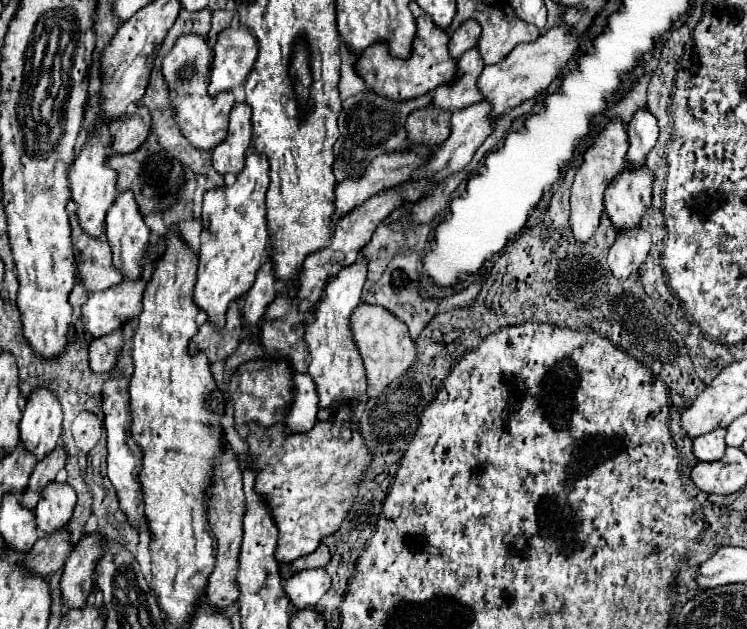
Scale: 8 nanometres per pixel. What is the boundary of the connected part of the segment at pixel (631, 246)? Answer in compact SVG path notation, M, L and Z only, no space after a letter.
M620 230L614 246L608 252L608 266L614 278L628 280L632 274L638 274L650 252L650 246L652 240L646 230Z

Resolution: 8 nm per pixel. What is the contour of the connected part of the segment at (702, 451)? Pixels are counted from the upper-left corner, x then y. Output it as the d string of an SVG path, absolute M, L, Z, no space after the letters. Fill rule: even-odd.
M716 428L708 434L694 438L694 454L702 462L714 462L724 456L726 442L724 442L724 428Z

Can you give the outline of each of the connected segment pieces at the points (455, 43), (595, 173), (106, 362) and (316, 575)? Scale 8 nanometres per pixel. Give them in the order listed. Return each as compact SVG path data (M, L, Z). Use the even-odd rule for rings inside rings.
M474 20L464 22L452 36L450 36L450 44L448 50L452 54L452 58L460 58L464 52L468 52L470 48L476 46L480 38L480 24Z
M618 118L612 120L600 132L594 144L586 150L584 162L576 172L570 196L570 228L578 242L588 242L596 234L600 216L604 212L604 190L618 174L622 174L622 170L626 170L626 150L628 150L628 134L622 120Z
M116 330L106 334L104 338L94 338L90 344L90 366L92 372L110 372L116 366L116 354L120 354L124 346L124 330Z
M324 568L302 570L284 580L284 592L296 608L314 608L316 602L330 590L332 578Z

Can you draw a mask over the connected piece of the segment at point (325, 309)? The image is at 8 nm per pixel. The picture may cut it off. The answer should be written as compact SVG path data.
M362 258L350 266L344 266L336 276L328 278L324 286L324 296L314 306L314 322L306 326L304 338L310 350L308 374L316 382L320 394L320 408L332 406L334 402L342 402L342 400L358 402L358 398L368 398L366 396L368 380L364 374L364 364L360 360L360 352L356 350L356 344L352 342L352 328L348 326L348 318L352 316L352 310L356 310L356 306L360 304L366 274L368 274L368 260Z

